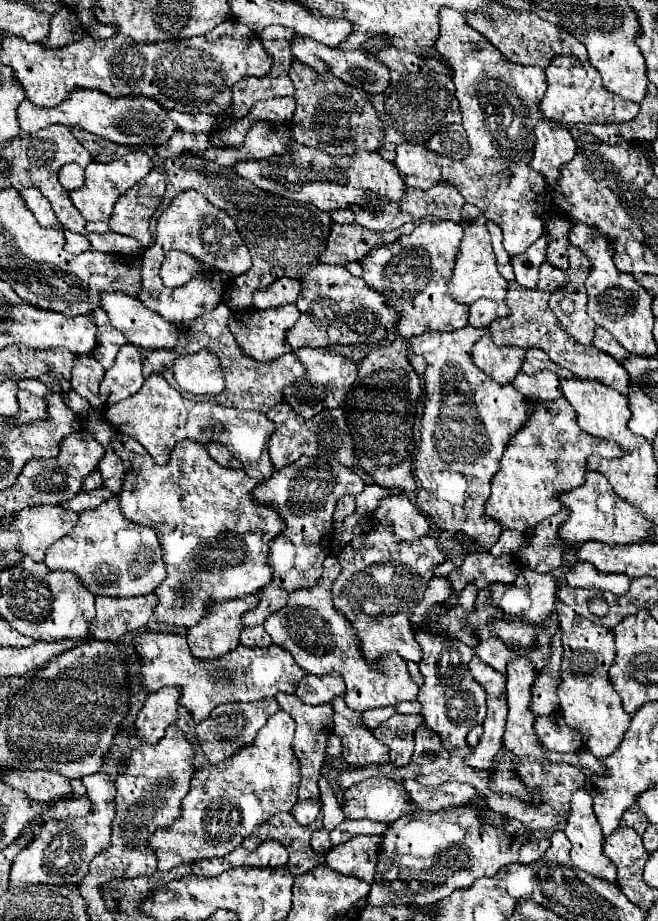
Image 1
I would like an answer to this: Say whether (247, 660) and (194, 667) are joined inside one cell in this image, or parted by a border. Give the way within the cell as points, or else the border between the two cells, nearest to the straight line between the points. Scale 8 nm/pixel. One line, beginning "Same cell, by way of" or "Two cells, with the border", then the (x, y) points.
Same cell, by way of (221, 665)

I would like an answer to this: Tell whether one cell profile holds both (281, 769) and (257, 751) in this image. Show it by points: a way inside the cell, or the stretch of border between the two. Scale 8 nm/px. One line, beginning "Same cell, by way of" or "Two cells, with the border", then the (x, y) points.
Same cell, by way of (266, 761)

